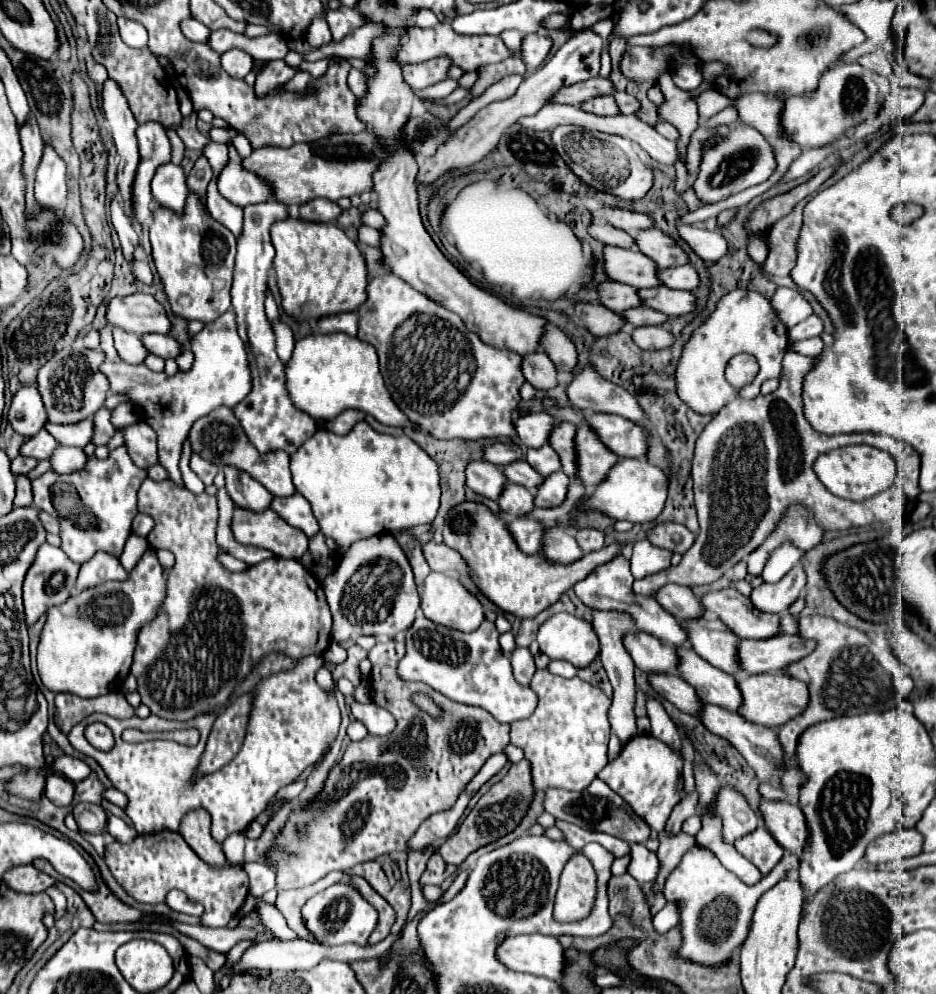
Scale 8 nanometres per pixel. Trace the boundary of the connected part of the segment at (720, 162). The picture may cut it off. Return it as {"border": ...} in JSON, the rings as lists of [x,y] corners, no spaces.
{"border":[[[735,123],[723,137],[723,141],[715,143],[709,151],[705,151],[693,189],[703,203],[717,203],[747,187],[767,181],[773,175],[775,167],[777,167],[775,153],[769,141],[755,127],[745,123]]]}

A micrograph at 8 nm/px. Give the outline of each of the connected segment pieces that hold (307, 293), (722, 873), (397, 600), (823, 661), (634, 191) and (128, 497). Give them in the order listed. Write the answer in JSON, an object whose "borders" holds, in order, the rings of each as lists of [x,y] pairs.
{"borders":[[[[287,217],[271,227],[271,243],[275,247],[273,267],[283,297],[283,309],[295,319],[317,319],[329,313],[357,311],[365,301],[367,267],[355,241],[343,229],[327,223],[311,223]]],[[[689,849],[681,863],[669,873],[665,881],[667,901],[681,903],[681,927],[683,927],[683,945],[679,955],[693,959],[701,965],[721,965],[737,953],[749,933],[749,921],[753,917],[759,897],[791,871],[799,868],[799,857],[795,854],[785,855],[775,868],[757,885],[745,885],[741,879],[733,877],[717,857],[703,849]]],[[[375,535],[357,541],[337,565],[337,571],[323,581],[323,589],[333,613],[331,639],[343,643],[359,635],[395,637],[413,625],[419,609],[419,593],[407,555],[393,535]]],[[[801,617],[799,627],[801,637],[817,641],[817,649],[809,657],[803,657],[787,669],[791,677],[805,681],[811,693],[811,701],[803,717],[795,717],[795,721],[789,721],[779,729],[781,745],[785,745],[785,751],[791,757],[795,755],[797,741],[807,727],[841,715],[857,715],[899,707],[915,689],[915,683],[911,681],[909,673],[901,669],[899,659],[889,649],[881,649],[879,667],[875,643],[863,631],[843,625],[831,617]]],[[[569,125],[557,127],[553,131],[553,145],[563,161],[573,169],[573,173],[595,189],[605,189],[623,199],[637,201],[647,193],[651,185],[651,169],[639,161],[631,141],[625,137]]],[[[121,445],[113,449],[105,461],[91,457],[85,469],[77,473],[59,475],[49,471],[33,479],[33,503],[61,521],[61,549],[75,563],[81,565],[89,561],[97,551],[119,557],[127,537],[131,535],[131,521],[137,515],[137,491],[145,477],[147,471],[135,467],[127,447]]]]}

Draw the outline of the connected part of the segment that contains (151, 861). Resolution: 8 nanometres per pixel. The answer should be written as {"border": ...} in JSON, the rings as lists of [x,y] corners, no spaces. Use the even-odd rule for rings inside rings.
{"border":[[[173,831],[139,835],[129,845],[111,843],[105,851],[105,861],[115,879],[125,887],[125,891],[141,903],[157,905],[165,901],[171,889],[187,893],[189,899],[199,901],[205,907],[201,919],[207,927],[225,927],[247,897],[247,875],[239,865],[227,863],[221,869],[209,867],[197,857],[197,853],[185,843],[185,839]],[[241,887],[245,887],[245,893],[239,895]]]}

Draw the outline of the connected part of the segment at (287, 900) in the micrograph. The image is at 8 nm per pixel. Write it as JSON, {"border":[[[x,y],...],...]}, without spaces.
{"border":[[[331,871],[327,873],[323,879],[319,879],[317,883],[309,885],[309,887],[301,887],[301,889],[291,889],[291,891],[279,891],[275,907],[283,913],[287,925],[296,932],[299,938],[309,942],[318,943],[314,936],[305,928],[303,919],[301,919],[301,907],[305,905],[305,901],[313,895],[317,895],[319,891],[327,889],[329,885],[333,885],[335,881],[339,881],[341,877],[345,877],[339,871]]]}

